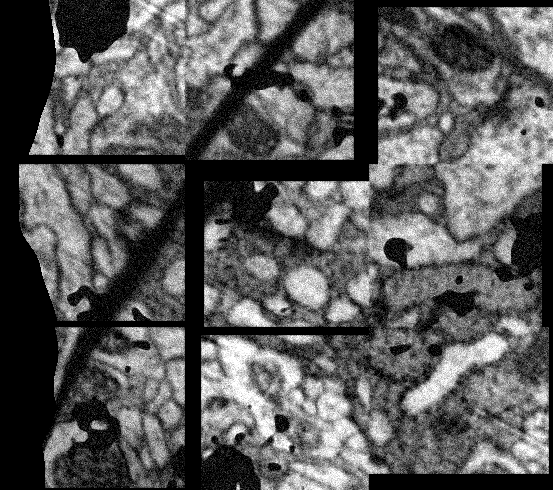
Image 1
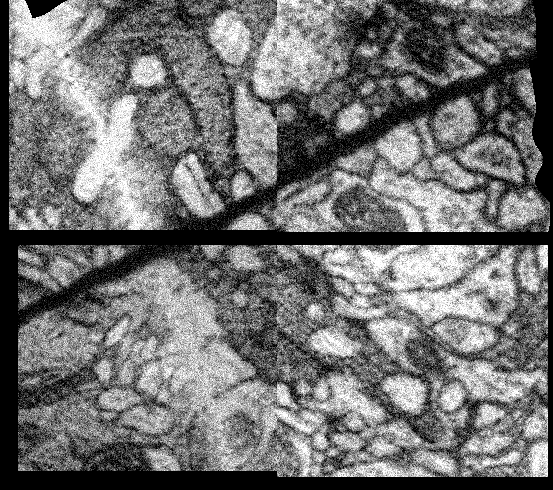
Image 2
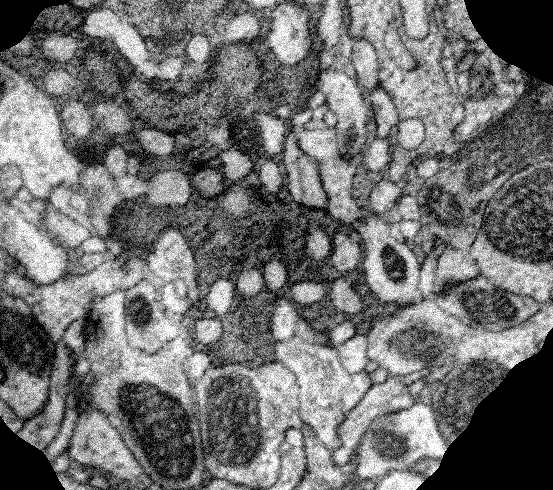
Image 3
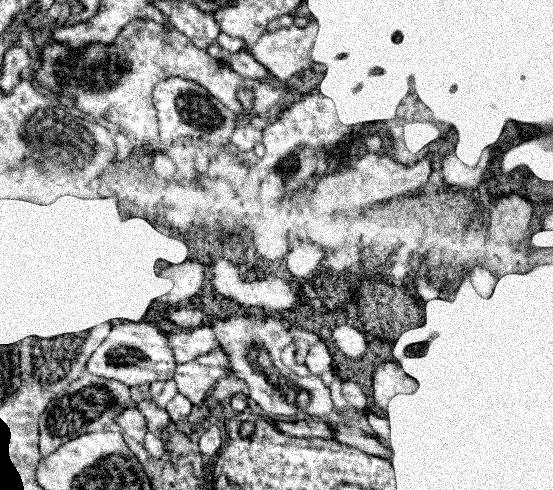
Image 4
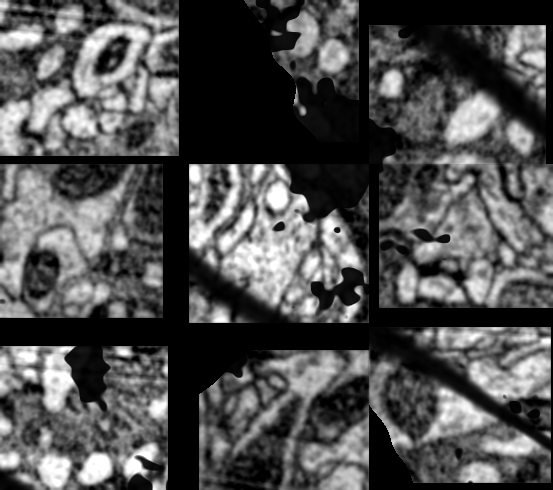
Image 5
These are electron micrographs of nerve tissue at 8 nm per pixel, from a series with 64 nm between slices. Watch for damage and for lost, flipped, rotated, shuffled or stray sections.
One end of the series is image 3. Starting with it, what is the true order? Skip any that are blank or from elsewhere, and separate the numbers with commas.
3, 5, 4, 1, 2

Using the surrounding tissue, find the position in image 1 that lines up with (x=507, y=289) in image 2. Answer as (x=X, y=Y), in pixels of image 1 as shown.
(x=192, y=50)

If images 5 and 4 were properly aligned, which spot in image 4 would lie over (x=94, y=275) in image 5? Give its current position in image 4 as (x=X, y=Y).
(x=165, y=149)

